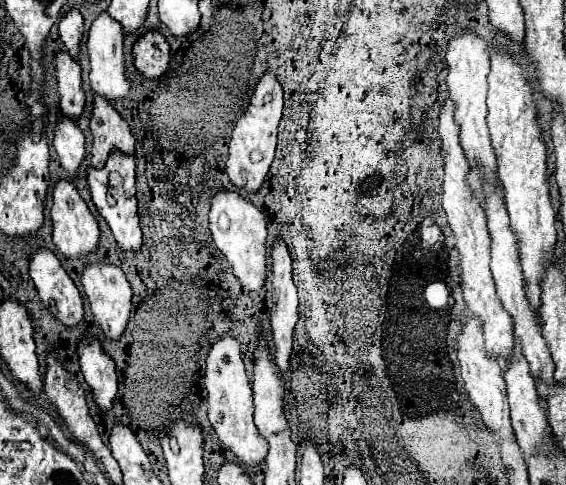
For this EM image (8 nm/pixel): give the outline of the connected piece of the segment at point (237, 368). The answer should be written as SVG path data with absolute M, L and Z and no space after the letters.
M221 335L215 345L211 345L209 355L205 359L205 389L207 389L207 405L209 405L209 421L219 437L219 441L229 447L243 463L257 465L267 455L267 441L259 435L253 423L253 393L251 383L245 373L245 365L239 351L239 341L231 335Z

